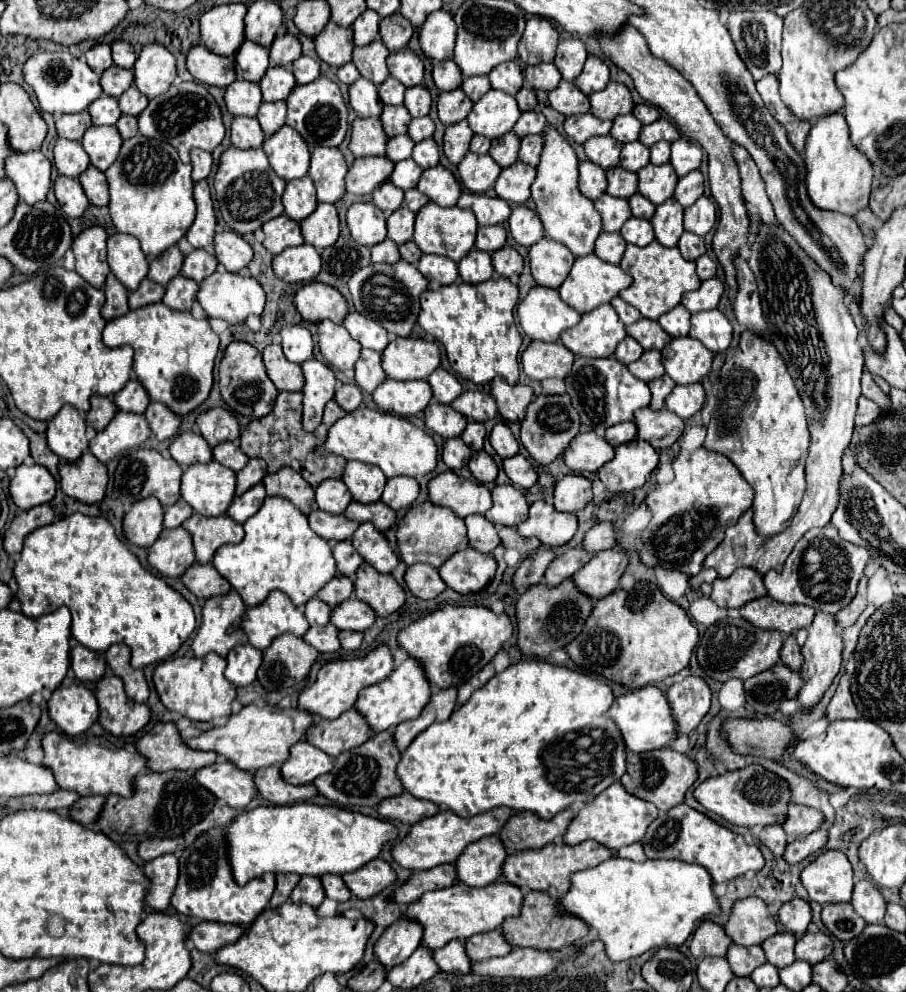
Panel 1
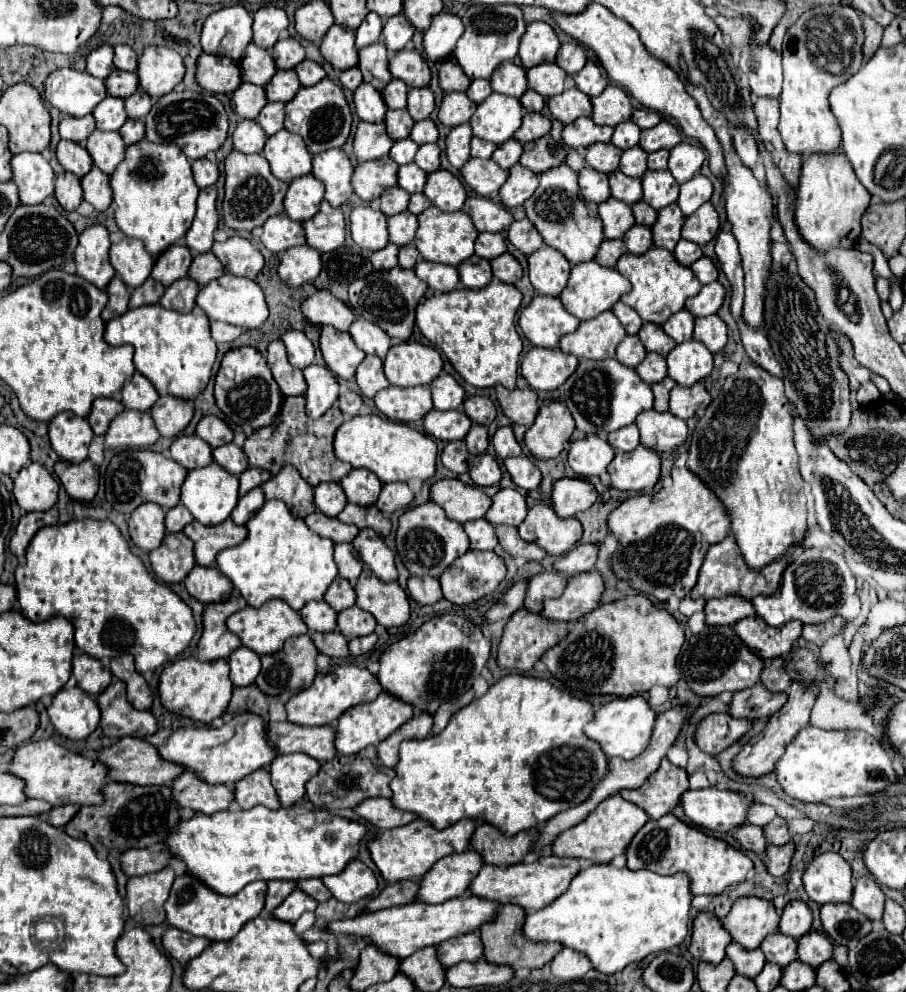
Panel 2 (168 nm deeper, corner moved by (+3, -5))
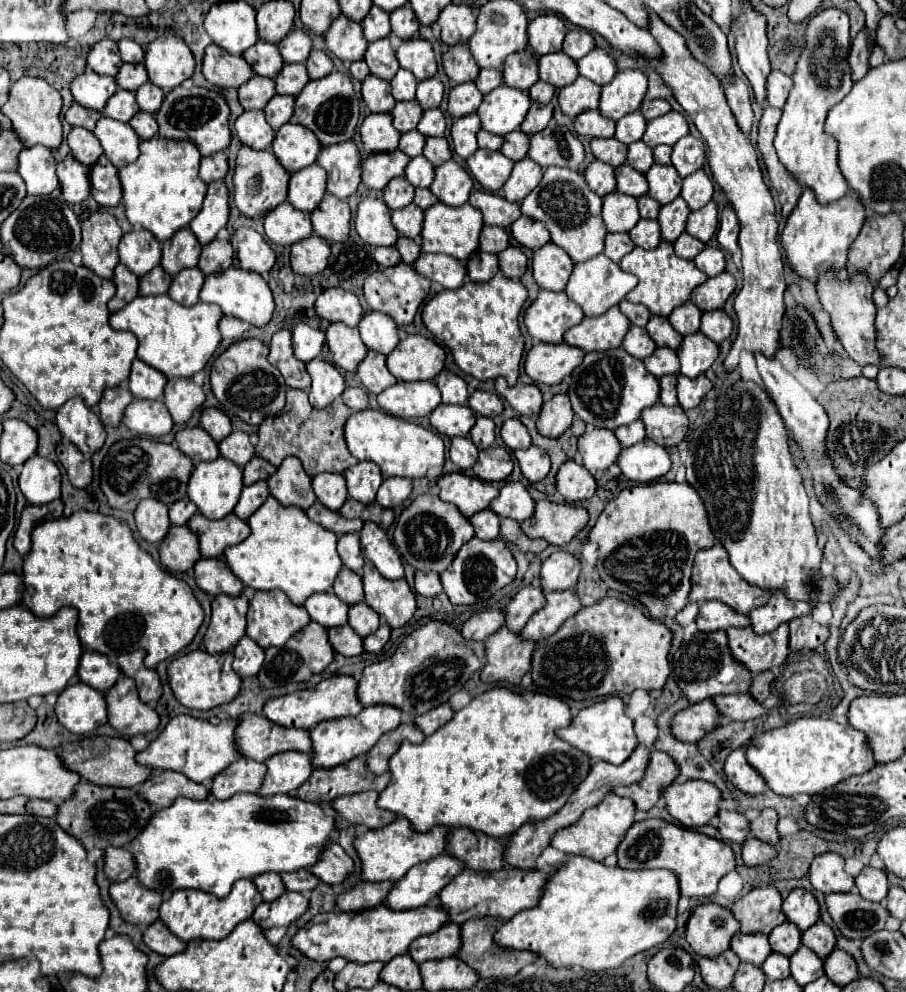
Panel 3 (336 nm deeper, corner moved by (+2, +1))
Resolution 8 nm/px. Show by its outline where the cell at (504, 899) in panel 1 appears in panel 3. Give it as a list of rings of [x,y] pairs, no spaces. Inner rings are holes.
[[[379,905],[361,913],[319,913],[301,927],[291,945],[311,961],[331,961],[343,957],[353,963],[371,963],[371,961],[391,961],[397,955],[407,953],[411,941],[421,935],[435,933],[443,923],[447,923],[447,913],[437,905],[425,905],[407,911],[393,911],[387,905]]]

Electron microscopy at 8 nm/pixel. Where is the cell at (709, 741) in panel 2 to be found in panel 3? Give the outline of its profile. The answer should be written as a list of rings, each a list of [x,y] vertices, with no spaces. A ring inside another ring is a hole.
[[[711,699],[689,705],[671,719],[671,731],[675,739],[685,743],[697,743],[705,733],[719,725],[719,711]]]

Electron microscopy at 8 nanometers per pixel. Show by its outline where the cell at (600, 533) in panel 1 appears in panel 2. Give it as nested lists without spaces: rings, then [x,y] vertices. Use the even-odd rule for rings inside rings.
[[[580,543],[574,549],[570,549],[564,557],[556,561],[556,571],[564,573],[566,577],[572,577],[576,573],[584,573],[594,569],[598,559],[598,545],[594,543]]]

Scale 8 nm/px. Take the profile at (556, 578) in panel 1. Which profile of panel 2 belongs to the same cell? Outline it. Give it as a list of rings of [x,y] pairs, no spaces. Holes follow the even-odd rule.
[[[544,571],[536,577],[532,577],[528,583],[524,607],[530,611],[540,611],[544,599],[558,597],[562,593],[562,589],[566,587],[566,583],[568,583],[566,577],[562,577],[562,573],[554,573],[554,571]]]

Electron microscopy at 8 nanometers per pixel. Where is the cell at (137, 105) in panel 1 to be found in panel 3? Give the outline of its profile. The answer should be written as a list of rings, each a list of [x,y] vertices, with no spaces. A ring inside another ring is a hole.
[[[147,81],[143,87],[137,89],[137,103],[141,111],[149,111],[149,113],[159,111],[163,99],[165,99],[165,91],[155,87],[151,81]]]

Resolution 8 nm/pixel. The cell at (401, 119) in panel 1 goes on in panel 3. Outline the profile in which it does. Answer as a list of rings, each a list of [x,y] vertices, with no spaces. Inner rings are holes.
[[[413,99],[413,101],[403,101],[403,103],[397,103],[395,109],[391,111],[393,115],[393,125],[397,131],[405,133],[405,131],[411,131],[417,127],[421,115],[423,115],[423,109],[419,107],[419,103]],[[415,125],[415,127],[411,127]]]

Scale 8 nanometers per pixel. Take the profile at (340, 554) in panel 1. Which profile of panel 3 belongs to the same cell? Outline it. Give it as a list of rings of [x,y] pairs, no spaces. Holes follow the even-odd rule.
[[[347,533],[347,535],[339,537],[337,551],[339,551],[339,557],[341,557],[341,561],[343,561],[345,567],[349,567],[355,573],[361,573],[365,557],[363,557],[357,533]]]

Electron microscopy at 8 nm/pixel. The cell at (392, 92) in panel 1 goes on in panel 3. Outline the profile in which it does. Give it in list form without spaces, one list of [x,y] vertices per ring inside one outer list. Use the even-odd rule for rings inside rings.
[[[399,69],[397,75],[391,79],[393,97],[397,101],[411,101],[411,97],[415,97],[415,87],[417,87],[417,79],[407,69]]]

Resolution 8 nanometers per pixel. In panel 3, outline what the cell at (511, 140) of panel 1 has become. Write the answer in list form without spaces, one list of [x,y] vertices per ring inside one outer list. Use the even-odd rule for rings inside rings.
[[[521,129],[511,131],[505,135],[505,143],[501,147],[501,153],[505,157],[509,157],[511,161],[521,161],[523,157],[527,157],[529,151],[529,135],[523,133]]]

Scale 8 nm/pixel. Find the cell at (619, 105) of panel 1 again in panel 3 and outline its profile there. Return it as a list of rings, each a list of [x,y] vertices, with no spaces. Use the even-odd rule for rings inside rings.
[[[637,69],[619,71],[611,83],[603,87],[599,111],[601,115],[617,121],[641,107],[647,91],[647,75]]]

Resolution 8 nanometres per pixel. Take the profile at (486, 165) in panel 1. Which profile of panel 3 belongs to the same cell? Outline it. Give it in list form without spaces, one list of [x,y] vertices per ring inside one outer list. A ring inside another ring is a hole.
[[[477,149],[469,159],[467,159],[469,171],[473,177],[489,191],[497,191],[505,185],[513,171],[513,161],[507,159],[501,151],[487,151],[487,149]]]

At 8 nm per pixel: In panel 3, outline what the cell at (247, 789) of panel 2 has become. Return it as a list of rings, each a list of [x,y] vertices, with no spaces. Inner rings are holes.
[[[241,757],[213,779],[209,791],[215,799],[229,799],[239,791],[257,793],[263,783],[263,777],[265,777],[265,763]]]

